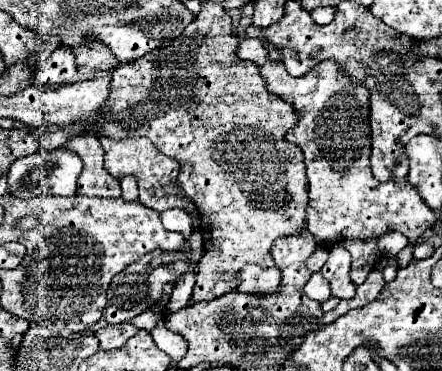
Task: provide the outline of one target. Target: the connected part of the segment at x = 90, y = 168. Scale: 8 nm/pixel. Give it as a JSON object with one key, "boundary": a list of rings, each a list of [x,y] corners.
{"boundary":[[[79,133],[71,137],[61,149],[77,153],[83,161],[83,171],[77,181],[79,195],[87,197],[119,197],[121,185],[103,167],[103,149],[97,137],[89,133]]]}

